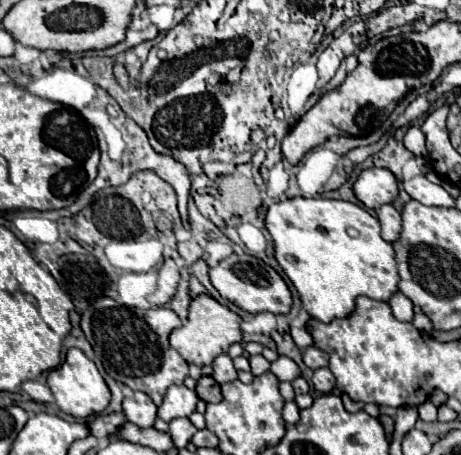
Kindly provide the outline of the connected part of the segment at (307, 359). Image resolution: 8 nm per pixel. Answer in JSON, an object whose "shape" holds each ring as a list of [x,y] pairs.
{"shape":[[[308,346],[304,352],[302,352],[302,358],[304,358],[304,364],[312,370],[316,368],[322,368],[322,366],[328,366],[328,354],[318,350],[316,346]]]}

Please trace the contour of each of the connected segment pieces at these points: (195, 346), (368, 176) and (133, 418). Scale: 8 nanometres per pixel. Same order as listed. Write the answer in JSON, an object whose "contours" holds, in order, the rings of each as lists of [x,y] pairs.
{"contours":[[[[198,296],[190,302],[190,312],[188,312],[188,322],[180,328],[176,328],[170,334],[170,344],[178,354],[196,366],[206,366],[212,364],[212,360],[218,354],[226,354],[228,346],[234,342],[242,340],[242,330],[240,330],[240,318],[224,304],[216,302],[210,296]]],[[[368,168],[354,182],[354,194],[366,208],[376,210],[398,198],[398,182],[386,168]]],[[[136,392],[132,398],[124,398],[122,412],[128,422],[140,428],[148,428],[156,420],[156,406],[152,404],[150,396],[144,392]]]]}

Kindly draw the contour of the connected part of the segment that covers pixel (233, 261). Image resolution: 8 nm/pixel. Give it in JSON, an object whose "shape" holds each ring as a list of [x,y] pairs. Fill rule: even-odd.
{"shape":[[[230,254],[224,260],[220,260],[214,268],[210,268],[210,282],[220,292],[222,298],[250,314],[258,312],[286,314],[292,306],[292,296],[282,276],[264,260],[250,254]]]}

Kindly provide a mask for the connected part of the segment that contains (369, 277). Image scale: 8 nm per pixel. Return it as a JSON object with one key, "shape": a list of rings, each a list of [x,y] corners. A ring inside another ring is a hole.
{"shape":[[[288,198],[268,208],[266,230],[274,240],[274,256],[278,264],[302,296],[304,310],[324,324],[336,318],[350,316],[354,300],[360,294],[386,302],[398,290],[400,276],[394,260],[394,248],[392,244],[382,240],[378,218],[374,218],[358,204],[328,198]],[[346,226],[354,226],[358,230],[358,238],[350,238],[346,234]]]}

